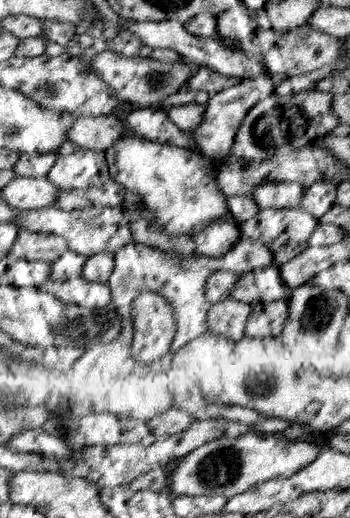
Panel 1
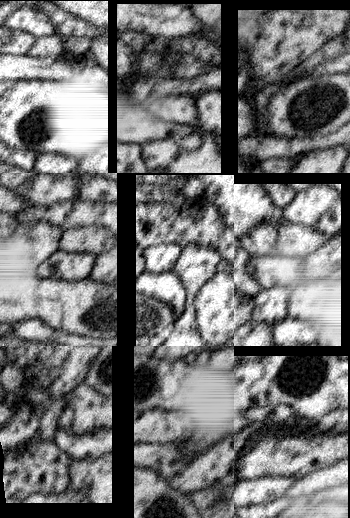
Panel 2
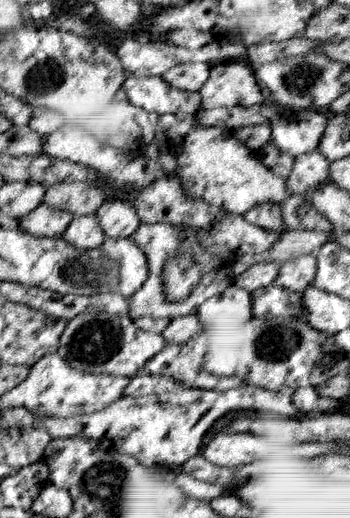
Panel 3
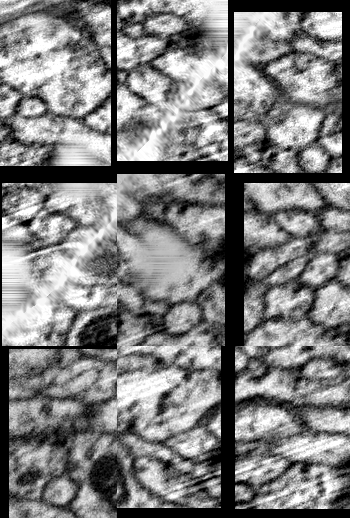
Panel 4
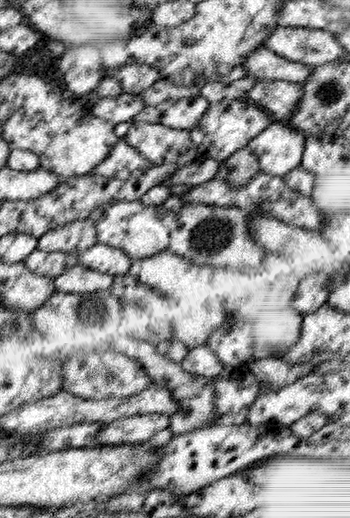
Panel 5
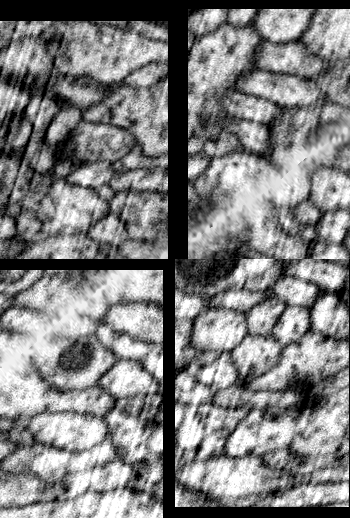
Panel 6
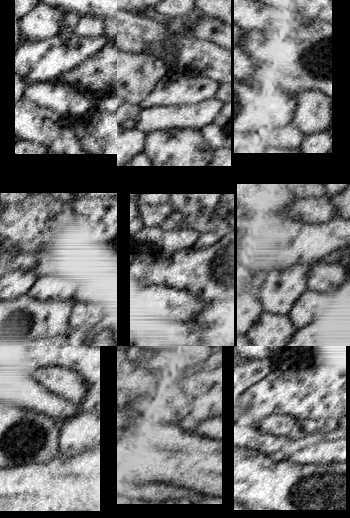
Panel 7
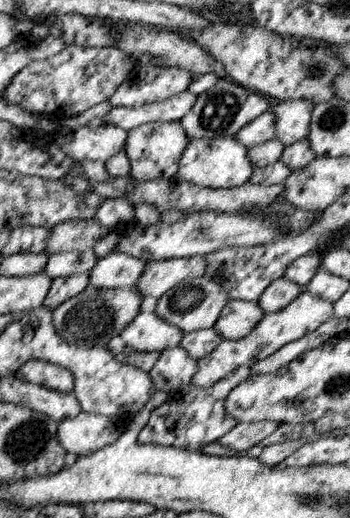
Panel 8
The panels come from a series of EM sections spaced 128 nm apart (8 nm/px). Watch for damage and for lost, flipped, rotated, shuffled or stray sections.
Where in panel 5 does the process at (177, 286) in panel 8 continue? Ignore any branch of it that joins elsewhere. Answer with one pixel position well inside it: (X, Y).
(243, 298)

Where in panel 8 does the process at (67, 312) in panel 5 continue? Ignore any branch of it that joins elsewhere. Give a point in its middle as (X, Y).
(95, 318)

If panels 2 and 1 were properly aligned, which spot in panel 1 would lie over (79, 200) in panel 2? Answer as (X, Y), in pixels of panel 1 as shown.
(35, 209)

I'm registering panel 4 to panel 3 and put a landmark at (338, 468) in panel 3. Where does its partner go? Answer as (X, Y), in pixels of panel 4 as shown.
(339, 449)

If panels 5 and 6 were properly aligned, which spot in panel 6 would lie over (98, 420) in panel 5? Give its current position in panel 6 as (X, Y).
(69, 470)

